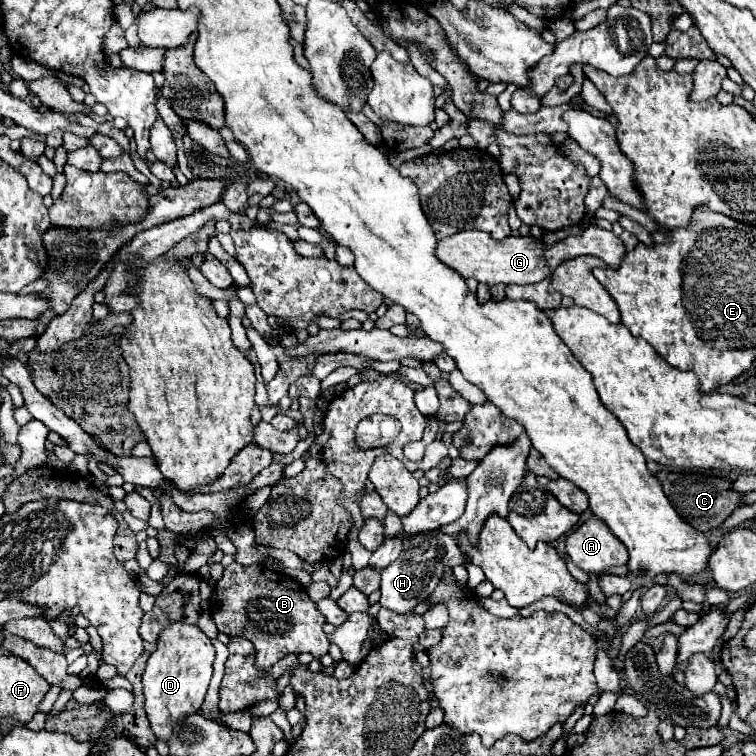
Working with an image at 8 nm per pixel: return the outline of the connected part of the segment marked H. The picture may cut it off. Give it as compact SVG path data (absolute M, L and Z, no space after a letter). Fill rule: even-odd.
M440 531L420 533L412 541L404 541L402 555L382 571L380 605L396 613L412 611L418 603L422 603L426 595L430 595L432 589L436 589L446 567L456 567L462 563L464 563L464 553L458 549L456 541Z

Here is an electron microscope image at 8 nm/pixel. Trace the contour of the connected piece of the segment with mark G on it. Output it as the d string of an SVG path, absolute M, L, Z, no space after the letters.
M462 231L452 237L440 239L436 247L436 257L444 261L448 267L460 273L462 279L476 279L478 283L486 283L488 287L494 285L528 285L538 283L546 277L550 277L550 271L542 259L544 245L540 239L534 237L522 237L522 235L508 235L506 241L496 241L486 233L480 231Z

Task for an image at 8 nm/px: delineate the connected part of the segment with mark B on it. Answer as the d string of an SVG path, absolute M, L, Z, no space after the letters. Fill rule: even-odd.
M230 563L224 567L222 579L214 585L210 597L210 613L220 633L228 637L246 637L256 647L258 669L266 671L286 653L312 653L316 659L328 653L328 639L322 631L324 615L308 597L306 587L292 577L268 571L262 565Z

